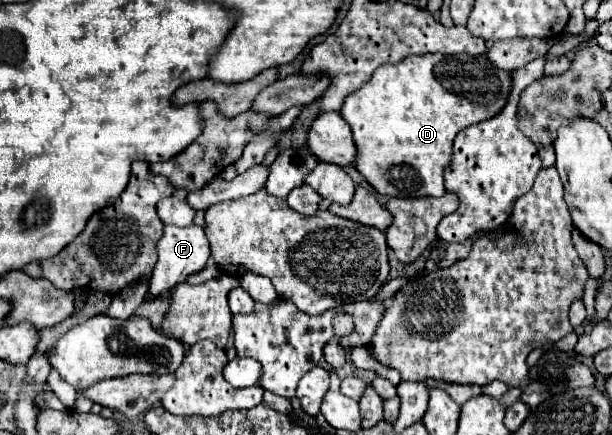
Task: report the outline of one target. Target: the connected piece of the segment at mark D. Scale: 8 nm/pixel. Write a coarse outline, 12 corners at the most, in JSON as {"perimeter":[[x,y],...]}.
{"perimeter":[[412,55],[344,99],[354,169],[440,197],[454,137],[496,115],[510,73]]}

